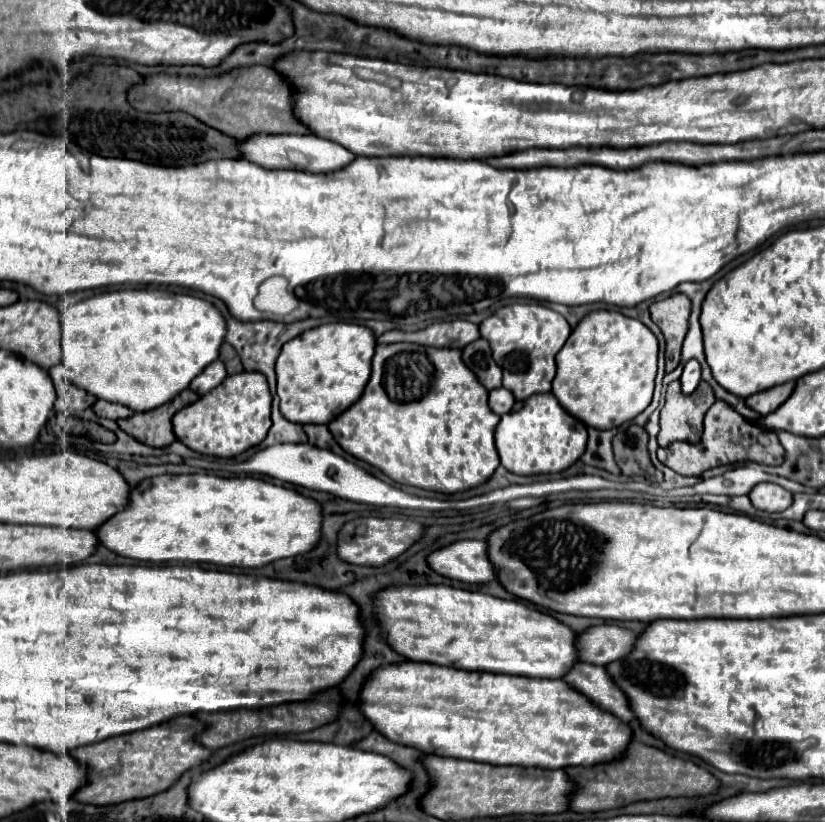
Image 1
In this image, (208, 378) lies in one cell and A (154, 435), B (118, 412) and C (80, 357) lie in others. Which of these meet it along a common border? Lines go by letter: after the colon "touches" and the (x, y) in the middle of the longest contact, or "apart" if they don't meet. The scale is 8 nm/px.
A: touches (194, 391)
B: apart
C: touches (201, 371)

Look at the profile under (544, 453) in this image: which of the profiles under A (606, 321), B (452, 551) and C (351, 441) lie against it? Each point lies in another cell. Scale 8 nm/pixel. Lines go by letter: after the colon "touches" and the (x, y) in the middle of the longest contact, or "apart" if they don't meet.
A: touches (568, 411)
B: apart
C: touches (494, 441)

